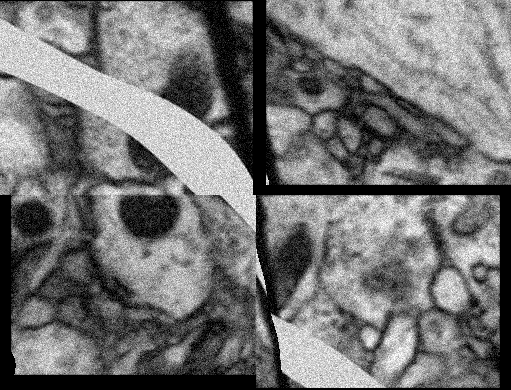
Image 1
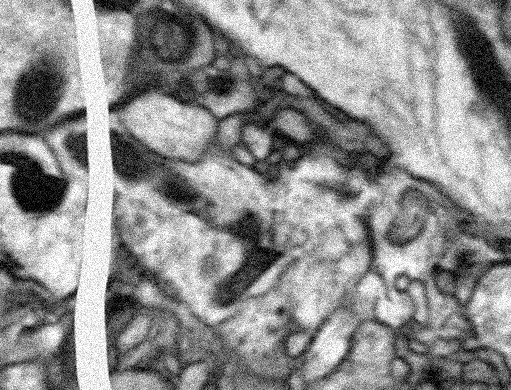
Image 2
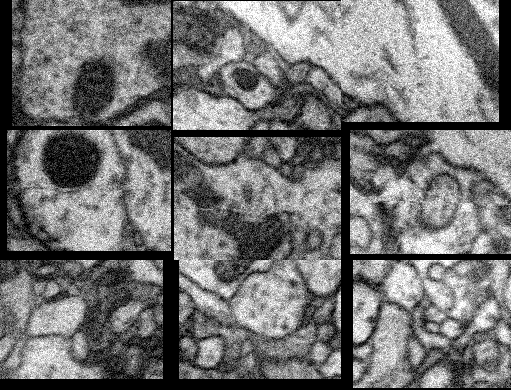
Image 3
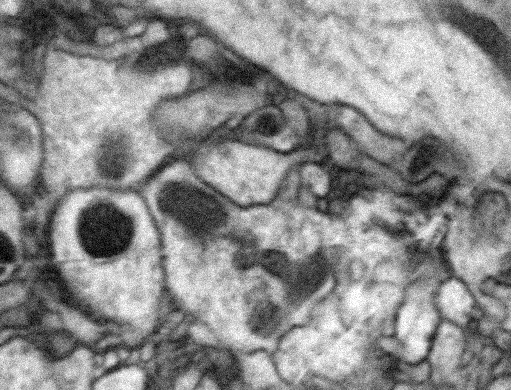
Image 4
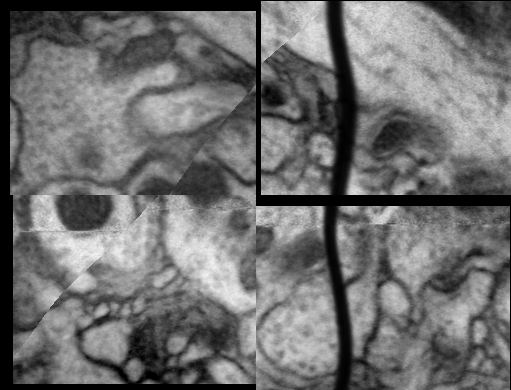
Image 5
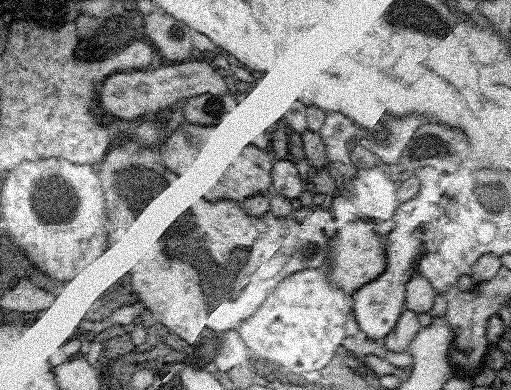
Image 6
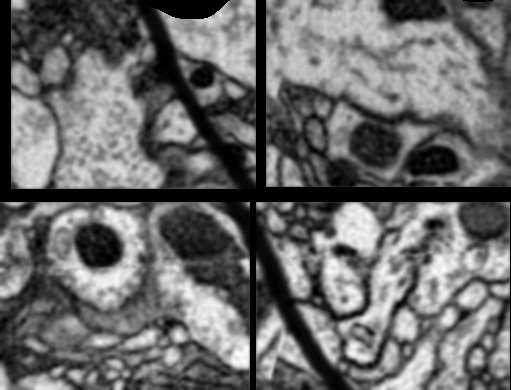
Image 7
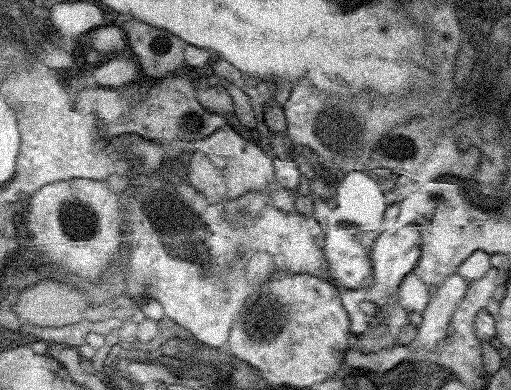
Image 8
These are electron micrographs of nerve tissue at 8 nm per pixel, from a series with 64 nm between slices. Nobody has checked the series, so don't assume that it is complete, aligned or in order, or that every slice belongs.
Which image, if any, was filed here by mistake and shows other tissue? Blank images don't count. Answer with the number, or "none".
none

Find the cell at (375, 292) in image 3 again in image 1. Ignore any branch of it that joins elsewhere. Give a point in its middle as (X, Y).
(399, 348)

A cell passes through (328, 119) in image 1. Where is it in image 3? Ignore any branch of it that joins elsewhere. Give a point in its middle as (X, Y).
(259, 142)

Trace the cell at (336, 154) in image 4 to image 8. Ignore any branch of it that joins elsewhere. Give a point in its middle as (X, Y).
(275, 117)

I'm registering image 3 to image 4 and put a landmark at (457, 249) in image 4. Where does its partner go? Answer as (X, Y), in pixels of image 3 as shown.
(406, 229)

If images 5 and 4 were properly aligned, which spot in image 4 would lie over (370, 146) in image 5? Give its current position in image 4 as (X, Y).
(406, 171)

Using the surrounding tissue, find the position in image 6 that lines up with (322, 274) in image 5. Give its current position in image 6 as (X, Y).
(314, 272)

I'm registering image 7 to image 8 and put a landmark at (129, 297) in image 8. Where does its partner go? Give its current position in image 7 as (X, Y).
(152, 321)

